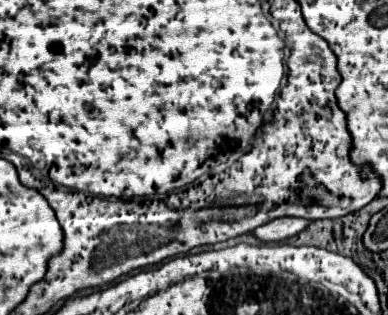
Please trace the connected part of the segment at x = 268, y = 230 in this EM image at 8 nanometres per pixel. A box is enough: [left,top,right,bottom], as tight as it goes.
[254,218,312,242]

